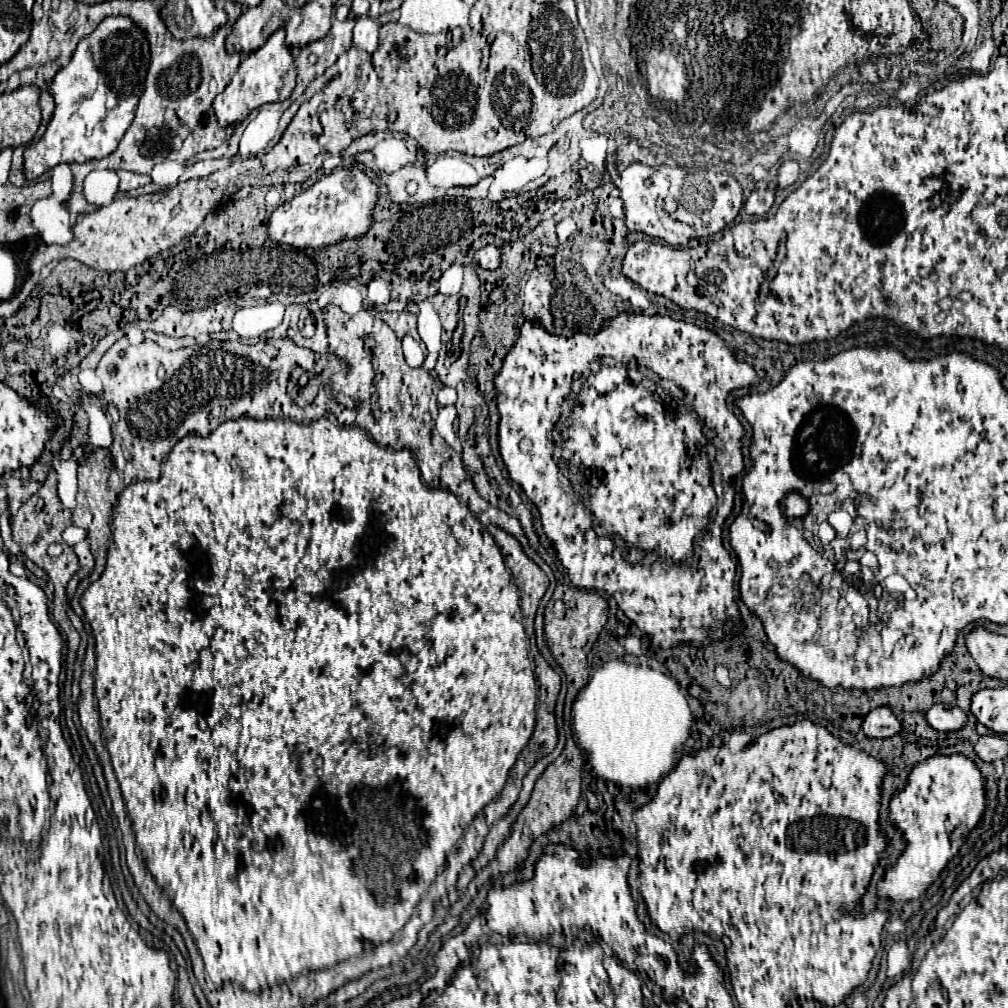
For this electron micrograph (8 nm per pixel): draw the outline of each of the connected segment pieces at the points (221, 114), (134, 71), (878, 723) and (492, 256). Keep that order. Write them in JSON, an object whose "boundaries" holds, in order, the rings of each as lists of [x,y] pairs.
{"boundaries":[[[[284,28],[276,30],[264,46],[254,50],[246,60],[242,60],[238,72],[232,76],[230,84],[222,94],[214,98],[214,114],[218,124],[224,126],[236,126],[240,124],[252,110],[260,108],[262,104],[270,102],[284,102],[294,86],[296,86],[296,74],[294,74],[294,60],[290,48],[284,44]]],[[[126,16],[106,18],[90,36],[82,38],[72,60],[56,72],[50,84],[54,112],[40,142],[28,146],[24,152],[26,180],[38,178],[62,162],[84,164],[114,152],[134,118],[148,64],[150,50],[146,34]]],[[[880,706],[878,710],[870,710],[870,714],[866,714],[862,732],[868,738],[890,738],[900,732],[900,722],[888,706]]],[[[484,246],[474,252],[474,262],[484,270],[496,270],[500,266],[500,250],[496,246]]]]}

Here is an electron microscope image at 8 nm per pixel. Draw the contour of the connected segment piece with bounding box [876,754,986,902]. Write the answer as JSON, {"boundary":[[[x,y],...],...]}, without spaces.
{"boundary":[[[962,754],[954,756],[930,756],[922,762],[918,762],[910,774],[908,782],[902,790],[892,794],[890,806],[888,806],[888,820],[890,824],[902,832],[904,838],[904,852],[892,864],[884,870],[884,876],[876,884],[876,896],[888,898],[892,902],[908,902],[914,898],[920,898],[924,890],[938,878],[938,874],[944,870],[944,866],[950,862],[950,858],[960,850],[960,844],[964,840],[962,832],[966,828],[966,834],[978,826],[982,812],[986,808],[986,790],[984,790],[984,778],[976,764],[968,760]]]}

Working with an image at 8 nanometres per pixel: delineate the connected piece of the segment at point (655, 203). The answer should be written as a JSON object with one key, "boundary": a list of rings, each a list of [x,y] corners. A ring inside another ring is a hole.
{"boundary":[[[630,164],[620,174],[620,196],[624,200],[626,226],[630,232],[644,232],[654,238],[666,240],[670,246],[680,246],[682,236],[676,222],[688,224],[694,236],[712,236],[734,222],[742,208],[742,186],[736,178],[706,168],[696,168],[694,172],[686,168],[670,166],[646,166]]]}

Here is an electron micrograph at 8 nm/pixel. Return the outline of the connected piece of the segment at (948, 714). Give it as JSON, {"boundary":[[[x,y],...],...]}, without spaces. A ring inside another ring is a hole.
{"boundary":[[[934,704],[926,712],[926,722],[940,732],[960,730],[966,724],[966,714],[958,706],[948,704]]]}

